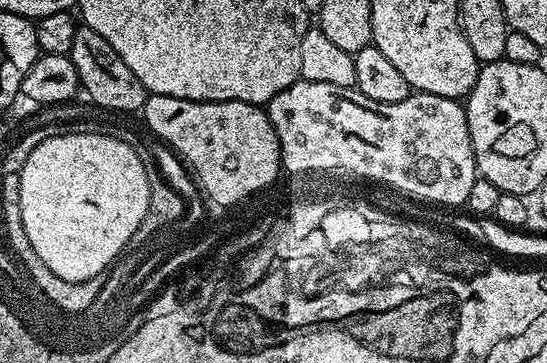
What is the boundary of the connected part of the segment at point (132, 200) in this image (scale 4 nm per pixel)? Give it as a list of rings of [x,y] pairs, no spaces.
[[[61,134],[60,137],[47,138],[39,146],[33,148],[33,152],[25,161],[25,166],[19,172],[19,189],[21,190],[21,222],[25,222],[25,234],[29,234],[29,242],[33,242],[33,250],[37,250],[37,258],[57,274],[57,278],[67,280],[71,284],[85,282],[95,277],[102,277],[116,263],[115,252],[120,252],[123,240],[133,238],[142,219],[145,218],[149,207],[149,181],[145,174],[145,166],[142,164],[142,155],[135,144],[127,144],[115,136],[105,134]]]

